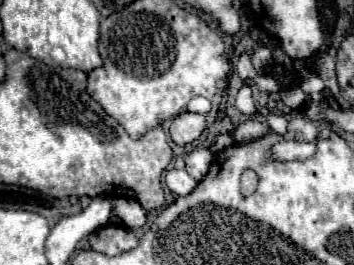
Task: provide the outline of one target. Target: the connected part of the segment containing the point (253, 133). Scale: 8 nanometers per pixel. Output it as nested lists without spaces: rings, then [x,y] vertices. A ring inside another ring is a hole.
[[[248,120],[248,122],[242,122],[236,132],[232,134],[236,144],[248,144],[248,142],[254,142],[254,140],[260,140],[262,136],[266,136],[270,132],[268,124],[266,122],[258,122],[258,120]]]

